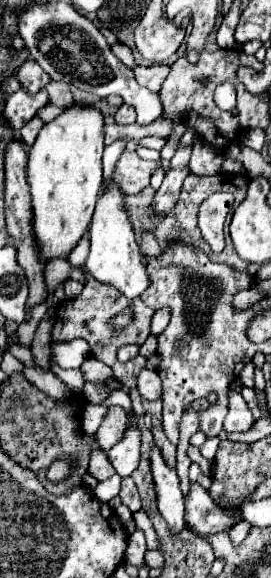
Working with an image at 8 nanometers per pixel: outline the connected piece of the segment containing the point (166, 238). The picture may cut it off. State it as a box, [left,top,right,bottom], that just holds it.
[128,175,248,269]

